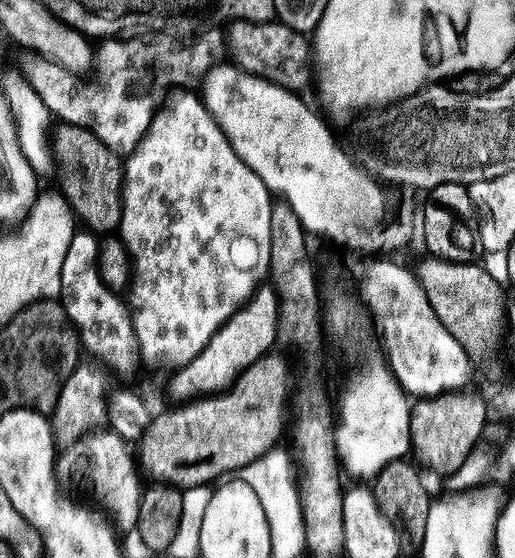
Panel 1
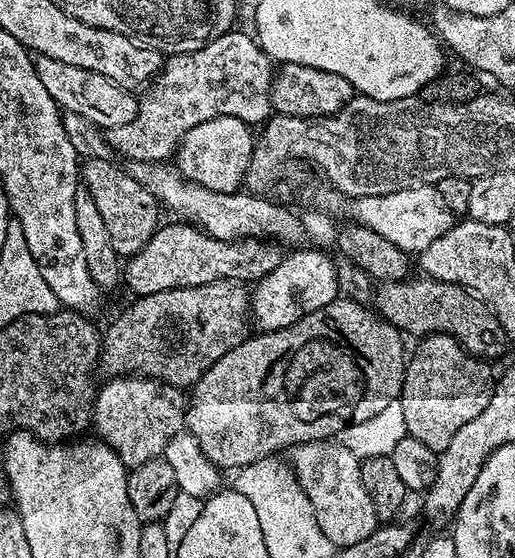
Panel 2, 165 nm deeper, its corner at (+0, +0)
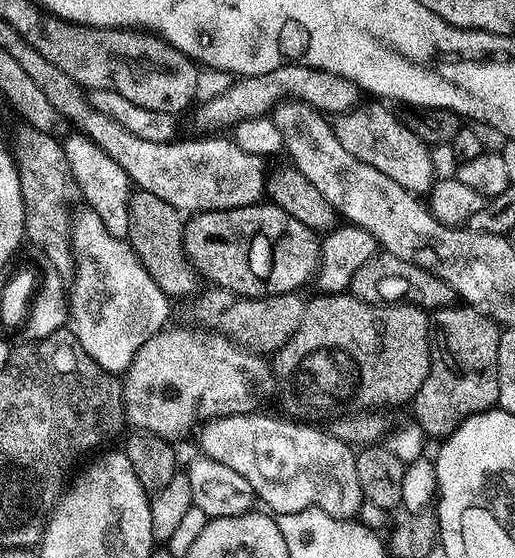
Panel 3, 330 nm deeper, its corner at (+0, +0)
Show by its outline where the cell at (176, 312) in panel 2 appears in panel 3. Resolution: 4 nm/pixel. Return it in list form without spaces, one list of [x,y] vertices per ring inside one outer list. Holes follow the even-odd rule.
[[[208,286],[205,289],[195,297],[197,322],[249,352],[274,354],[296,332],[304,317],[306,300],[300,297],[299,291],[277,296],[240,296],[225,288]]]

